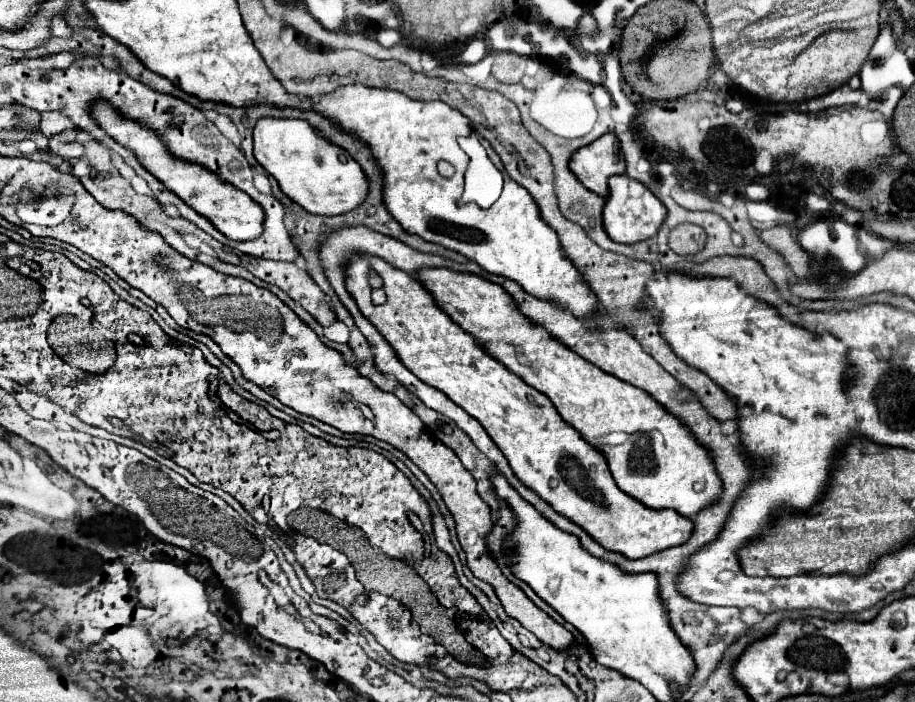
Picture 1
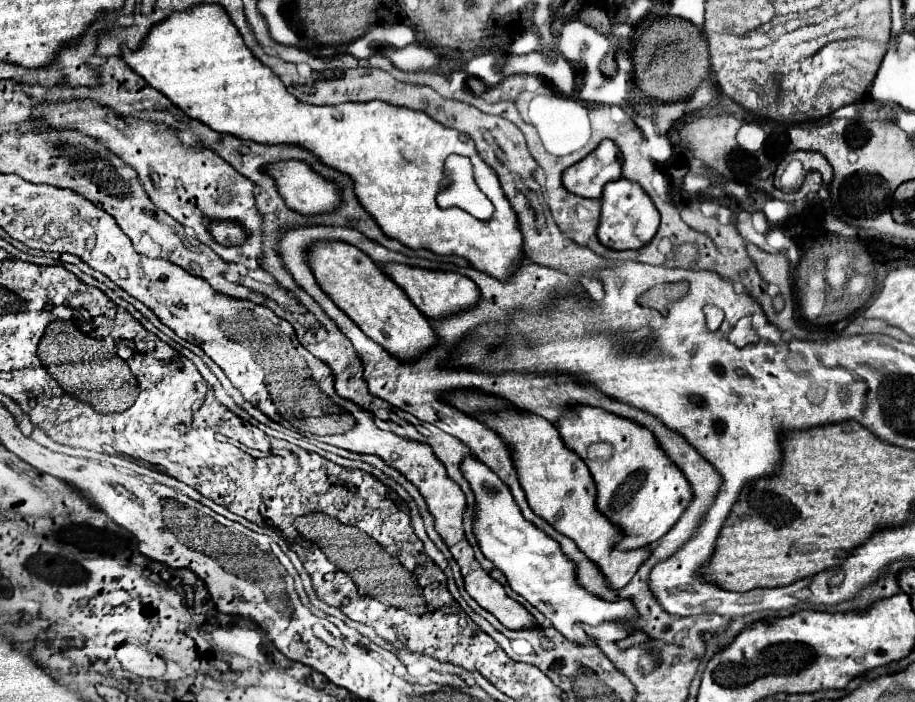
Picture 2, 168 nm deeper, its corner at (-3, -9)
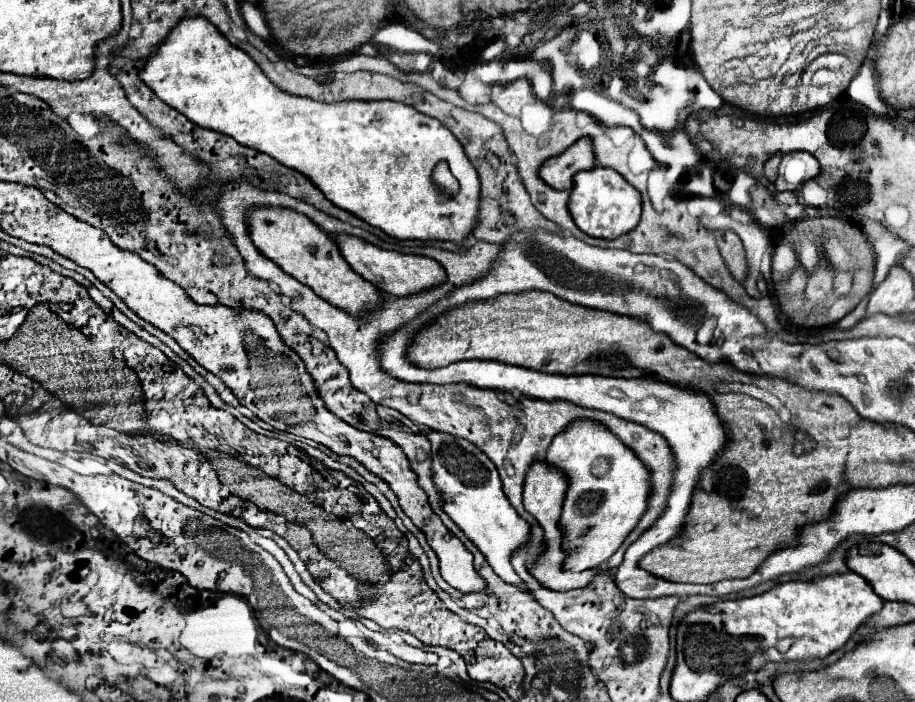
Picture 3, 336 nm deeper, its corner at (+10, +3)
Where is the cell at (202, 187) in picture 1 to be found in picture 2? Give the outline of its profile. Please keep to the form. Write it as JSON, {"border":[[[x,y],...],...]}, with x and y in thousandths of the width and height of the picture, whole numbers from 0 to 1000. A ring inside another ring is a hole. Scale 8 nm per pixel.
{"border":[[[233,316],[231,333],[244,350],[259,350],[268,342],[268,330],[259,319],[252,319],[252,316]]]}

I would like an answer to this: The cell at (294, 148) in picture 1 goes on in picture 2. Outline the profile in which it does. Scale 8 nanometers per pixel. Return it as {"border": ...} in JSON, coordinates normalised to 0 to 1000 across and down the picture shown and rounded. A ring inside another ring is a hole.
{"border":[[[301,231],[294,242],[316,296],[329,305],[351,305],[364,302],[370,293],[373,279],[368,265],[353,256],[333,231]]]}

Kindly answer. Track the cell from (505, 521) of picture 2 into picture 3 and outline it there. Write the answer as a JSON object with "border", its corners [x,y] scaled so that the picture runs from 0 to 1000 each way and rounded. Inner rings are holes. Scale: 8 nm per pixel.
{"border":[[[470,613],[468,627],[472,630],[472,672],[477,692],[485,709],[485,729],[498,744],[498,749],[511,764],[511,769],[522,778],[538,812],[551,829],[573,838],[573,829],[562,815],[557,798],[562,786],[575,778],[579,746],[564,732],[560,718],[555,718],[542,664],[529,650],[529,644],[525,644],[507,624]]]}

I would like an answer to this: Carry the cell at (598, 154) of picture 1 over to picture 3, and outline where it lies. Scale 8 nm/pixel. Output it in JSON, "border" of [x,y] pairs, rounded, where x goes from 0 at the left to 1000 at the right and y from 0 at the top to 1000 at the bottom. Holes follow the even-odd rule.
{"border":[[[638,194],[625,205],[619,217],[603,222],[590,239],[590,254],[608,271],[625,271],[627,251],[634,242],[647,242],[651,236],[651,219],[647,211],[647,197]]]}

